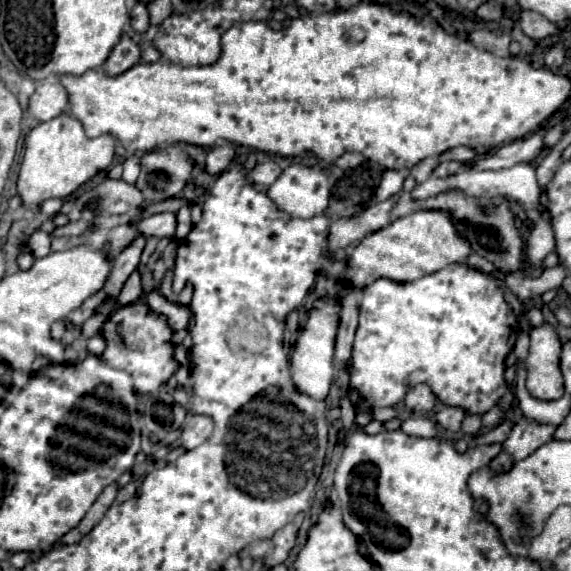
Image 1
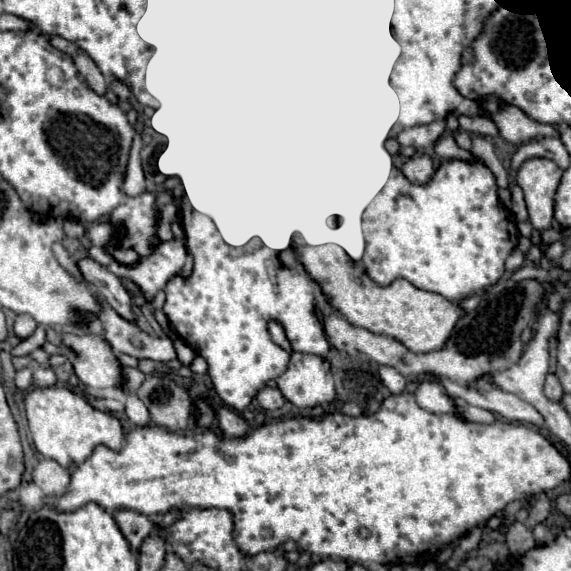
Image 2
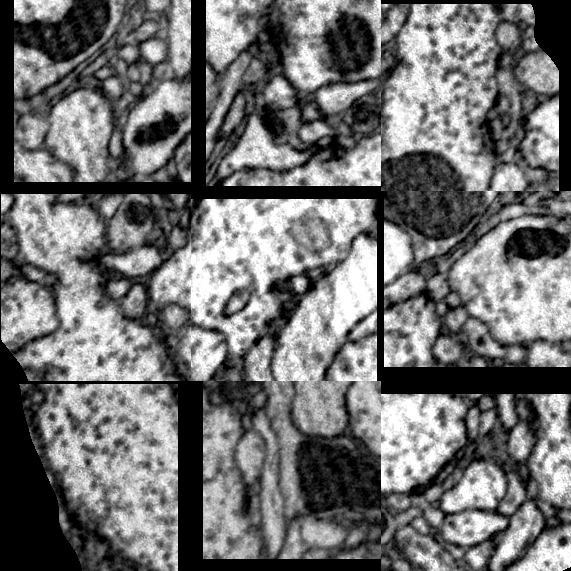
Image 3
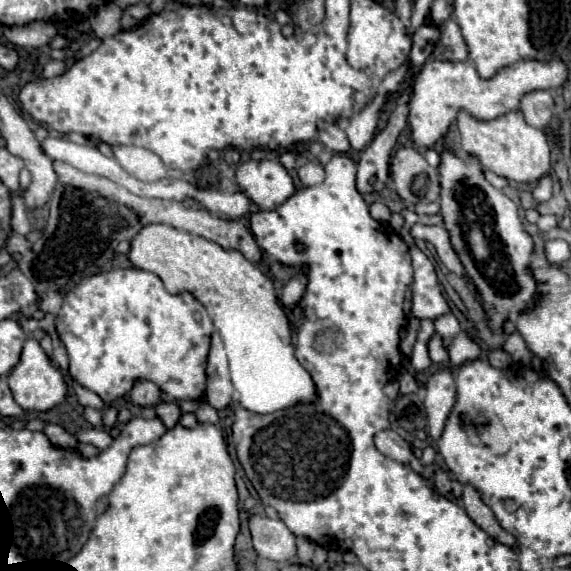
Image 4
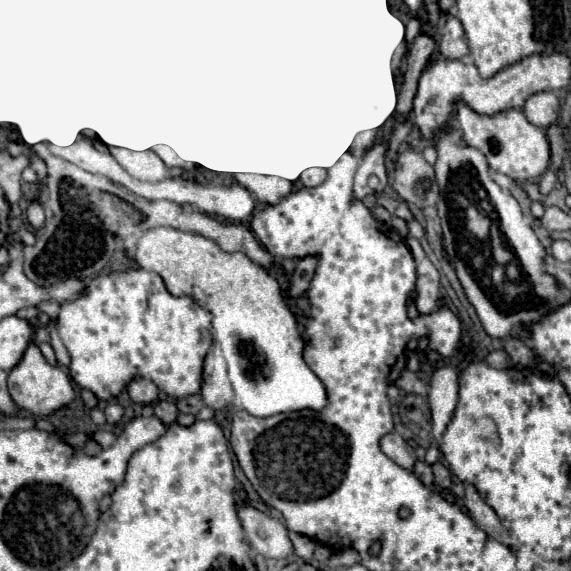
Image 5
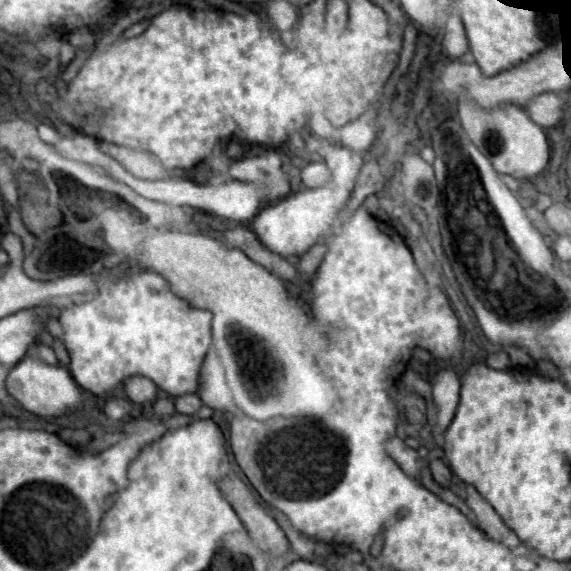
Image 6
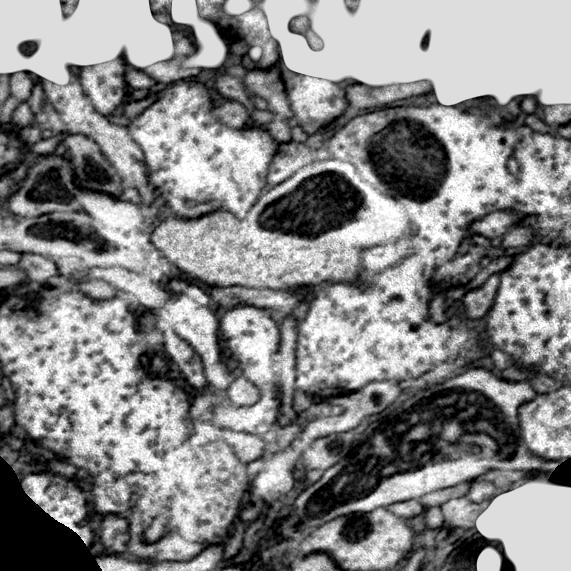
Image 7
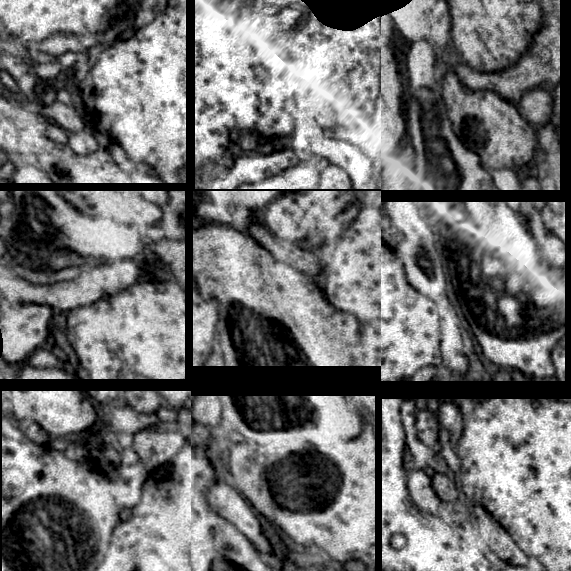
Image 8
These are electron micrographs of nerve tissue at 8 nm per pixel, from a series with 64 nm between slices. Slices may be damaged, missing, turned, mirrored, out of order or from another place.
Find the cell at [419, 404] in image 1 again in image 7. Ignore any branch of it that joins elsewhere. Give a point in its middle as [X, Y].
[233, 113]

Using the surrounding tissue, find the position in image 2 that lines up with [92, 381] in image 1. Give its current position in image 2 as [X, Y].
[89, 198]

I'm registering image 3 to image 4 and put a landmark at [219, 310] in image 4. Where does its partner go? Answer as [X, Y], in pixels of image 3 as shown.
[332, 343]

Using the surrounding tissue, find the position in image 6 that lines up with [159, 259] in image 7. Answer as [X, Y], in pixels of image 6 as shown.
[171, 228]

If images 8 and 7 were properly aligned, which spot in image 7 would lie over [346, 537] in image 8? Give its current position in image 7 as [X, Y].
[477, 141]

